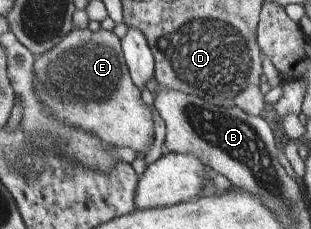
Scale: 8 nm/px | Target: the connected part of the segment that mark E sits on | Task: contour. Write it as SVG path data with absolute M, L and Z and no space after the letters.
M72 30L58 46L35 56L36 94L56 116L98 136L104 144L132 148L136 153L153 143L153 108L142 100L141 89L130 75L121 40L112 31Z

